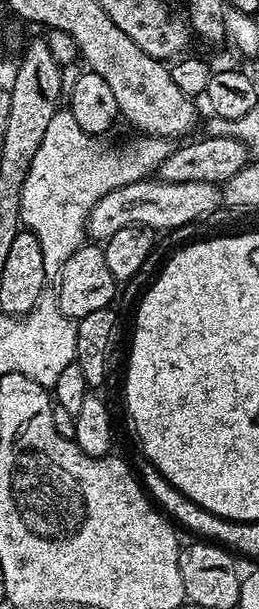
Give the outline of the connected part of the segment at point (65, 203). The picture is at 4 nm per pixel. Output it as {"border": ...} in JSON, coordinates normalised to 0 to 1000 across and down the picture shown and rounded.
{"border":[[[228,177],[197,190],[77,322],[81,365],[154,394],[178,458],[232,455],[263,422],[324,402],[351,342],[444,309],[595,287],[691,238],[672,227],[564,222],[533,228],[467,243],[405,243],[371,225],[320,217],[266,179]]]}

